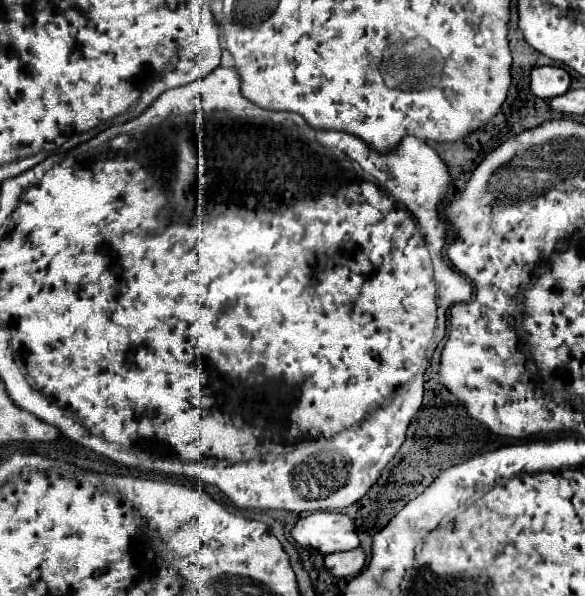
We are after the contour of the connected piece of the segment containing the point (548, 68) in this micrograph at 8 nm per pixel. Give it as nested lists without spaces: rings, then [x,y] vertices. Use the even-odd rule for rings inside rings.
[[[545,65],[545,67],[535,67],[531,69],[531,93],[541,97],[541,99],[551,99],[557,97],[561,93],[565,93],[569,89],[569,73],[563,67],[553,67],[553,65]]]

